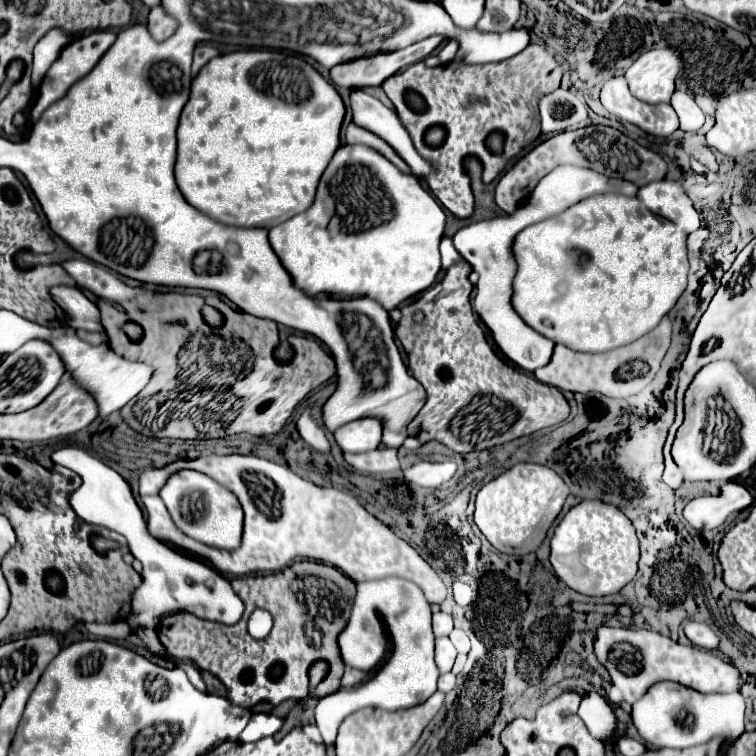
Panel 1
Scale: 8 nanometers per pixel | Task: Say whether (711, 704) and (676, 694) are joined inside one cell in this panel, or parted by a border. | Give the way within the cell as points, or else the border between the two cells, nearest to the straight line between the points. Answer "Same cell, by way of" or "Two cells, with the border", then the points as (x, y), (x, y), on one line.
Same cell, by way of (692, 704)

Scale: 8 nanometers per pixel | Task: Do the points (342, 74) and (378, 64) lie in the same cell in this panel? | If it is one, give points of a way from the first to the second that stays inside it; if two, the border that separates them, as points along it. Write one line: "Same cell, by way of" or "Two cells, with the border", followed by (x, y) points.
Same cell, by way of (360, 68)

